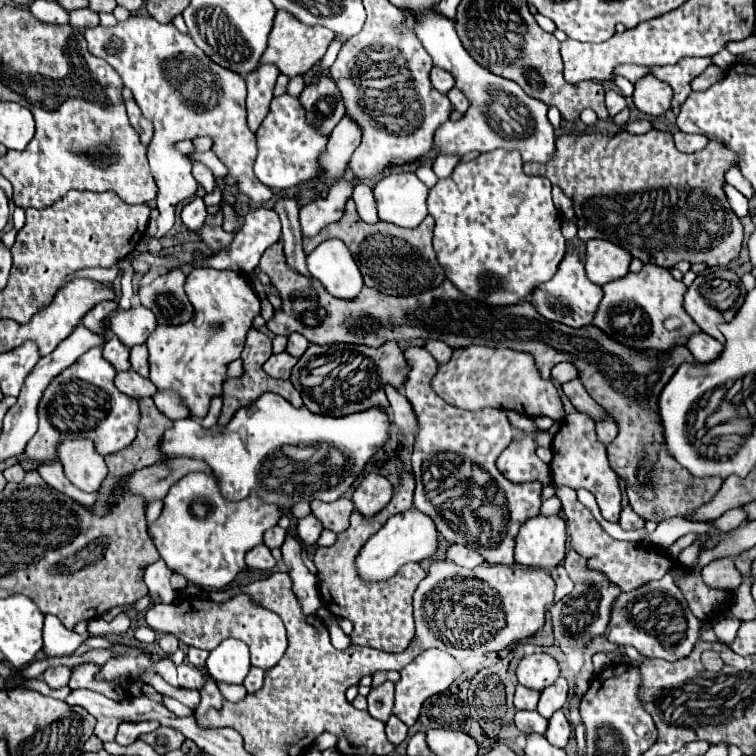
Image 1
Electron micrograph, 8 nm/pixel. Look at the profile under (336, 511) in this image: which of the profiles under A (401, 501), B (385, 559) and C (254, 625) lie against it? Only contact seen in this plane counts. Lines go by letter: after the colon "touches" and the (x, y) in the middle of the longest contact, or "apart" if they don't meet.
A: touches (348, 523)
B: apart
C: apart

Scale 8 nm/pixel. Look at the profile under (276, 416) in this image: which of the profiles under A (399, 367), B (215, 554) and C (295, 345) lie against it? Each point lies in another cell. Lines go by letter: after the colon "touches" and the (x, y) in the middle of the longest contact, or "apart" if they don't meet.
A: touches (343, 415)
B: touches (240, 499)
C: apart

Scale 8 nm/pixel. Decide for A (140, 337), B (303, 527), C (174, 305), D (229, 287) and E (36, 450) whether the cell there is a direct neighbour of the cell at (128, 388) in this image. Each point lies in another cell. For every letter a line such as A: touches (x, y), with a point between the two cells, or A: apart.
A: apart
B: apart
C: apart
D: touches (153, 383)
E: touches (120, 391)

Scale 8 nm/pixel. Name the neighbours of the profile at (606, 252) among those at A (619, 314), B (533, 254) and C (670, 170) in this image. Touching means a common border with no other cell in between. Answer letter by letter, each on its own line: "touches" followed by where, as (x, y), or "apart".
A: touches (615, 279)
B: apart
C: touches (612, 243)

